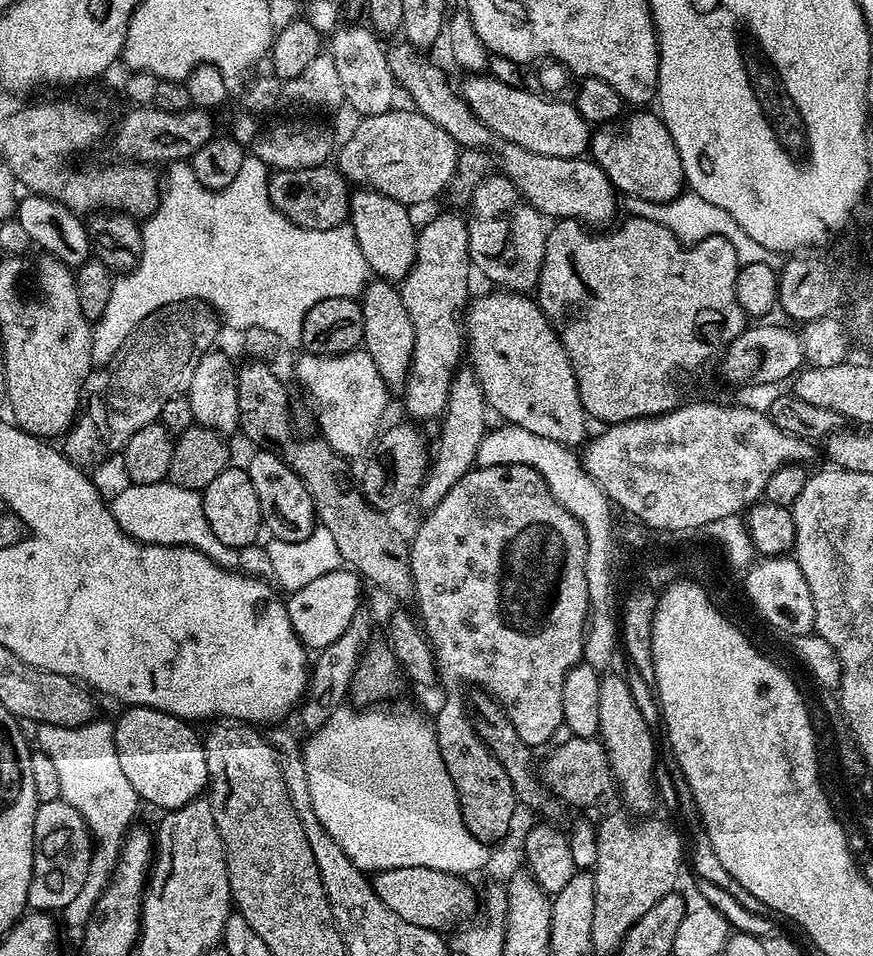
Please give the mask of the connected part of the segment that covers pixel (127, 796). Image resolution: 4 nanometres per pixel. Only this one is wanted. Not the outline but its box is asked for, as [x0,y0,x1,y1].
[36,718,142,930]

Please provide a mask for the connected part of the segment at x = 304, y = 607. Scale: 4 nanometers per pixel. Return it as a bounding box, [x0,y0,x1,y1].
[287,566,362,650]

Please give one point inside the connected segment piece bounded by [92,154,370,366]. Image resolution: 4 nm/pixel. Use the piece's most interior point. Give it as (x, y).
(231, 247)

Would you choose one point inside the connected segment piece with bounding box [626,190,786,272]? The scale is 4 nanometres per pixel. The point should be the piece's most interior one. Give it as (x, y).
(689, 217)

